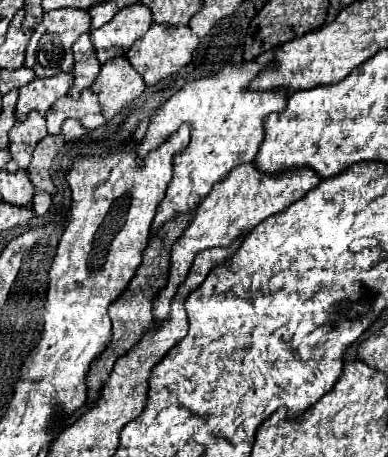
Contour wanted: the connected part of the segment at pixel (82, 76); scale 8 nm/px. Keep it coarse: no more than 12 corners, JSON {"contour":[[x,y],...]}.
{"contour":[[88,33],[74,43],[74,85],[68,97],[88,89],[100,71]]}

